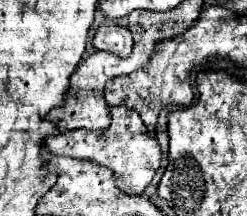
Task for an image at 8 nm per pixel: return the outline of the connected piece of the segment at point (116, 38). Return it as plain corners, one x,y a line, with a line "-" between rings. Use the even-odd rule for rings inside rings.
107,20
99,26
99,30
93,38
93,46
97,50
105,50
105,52
111,52
115,56
125,58
133,50
133,38
131,38
129,28
117,24
113,20

